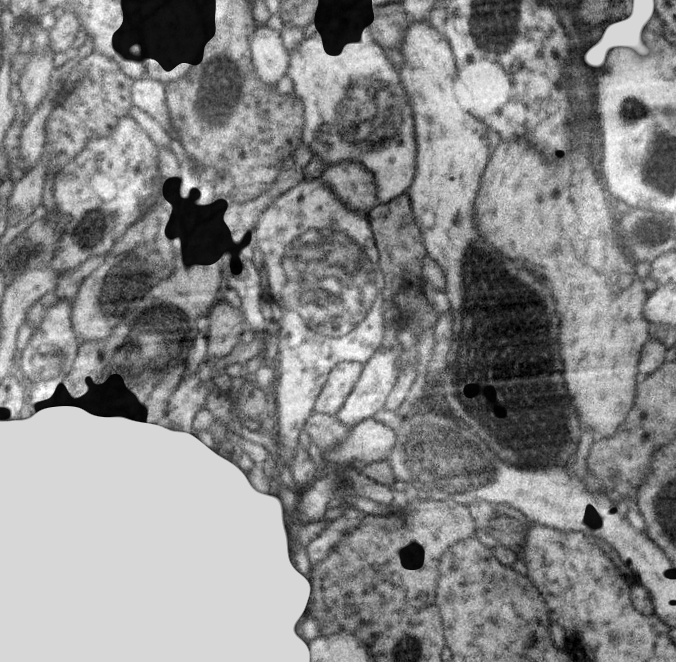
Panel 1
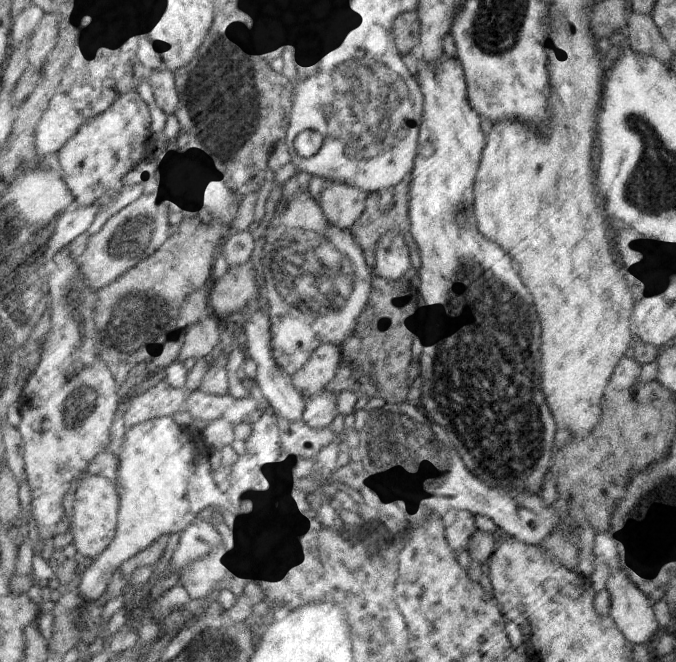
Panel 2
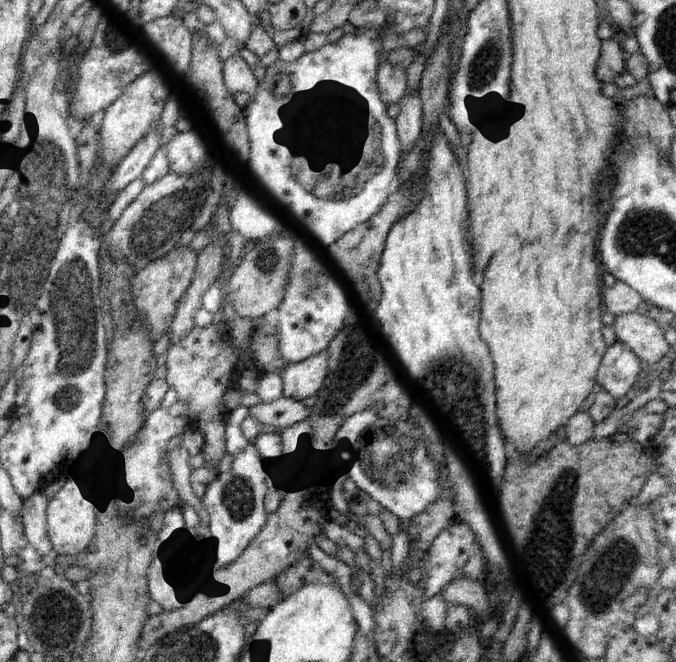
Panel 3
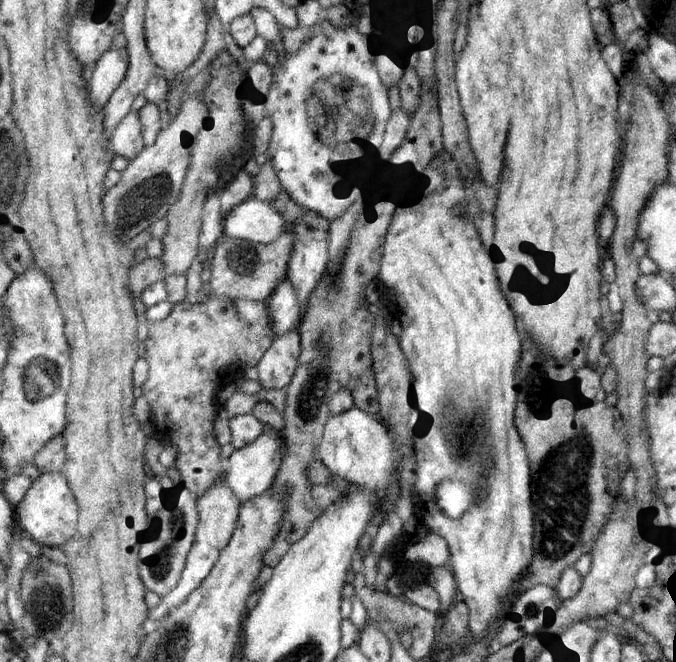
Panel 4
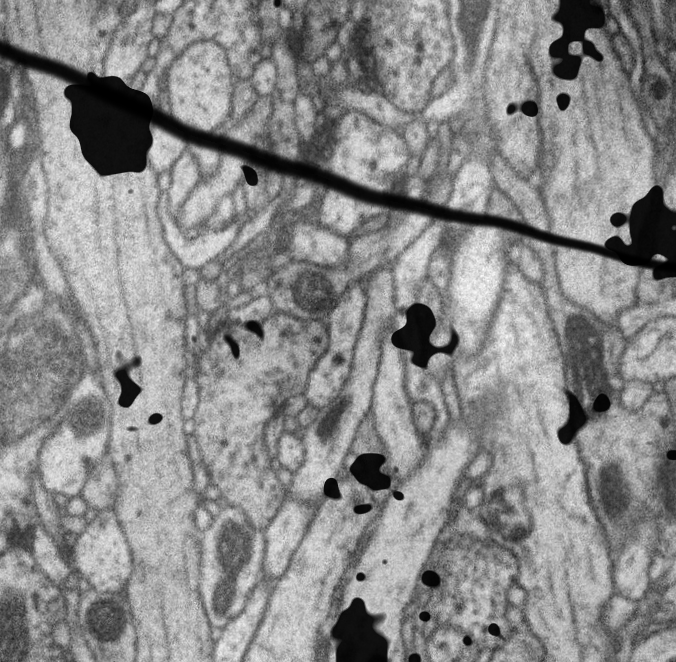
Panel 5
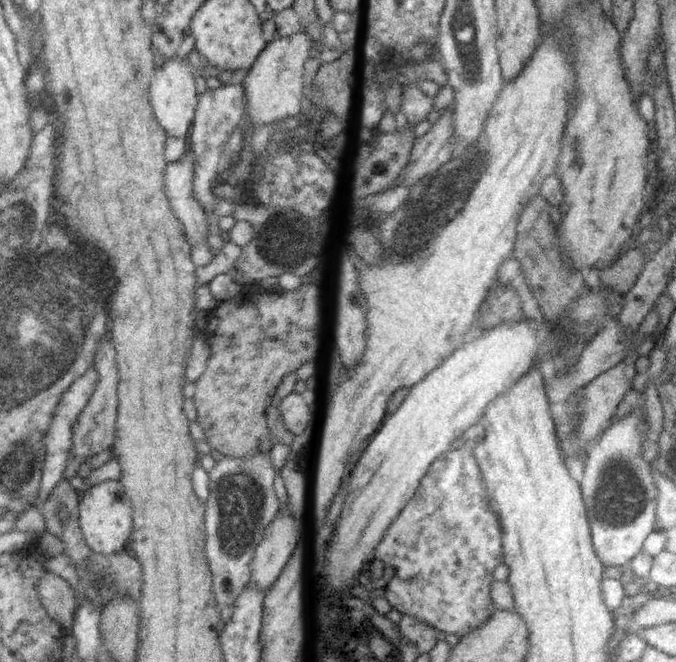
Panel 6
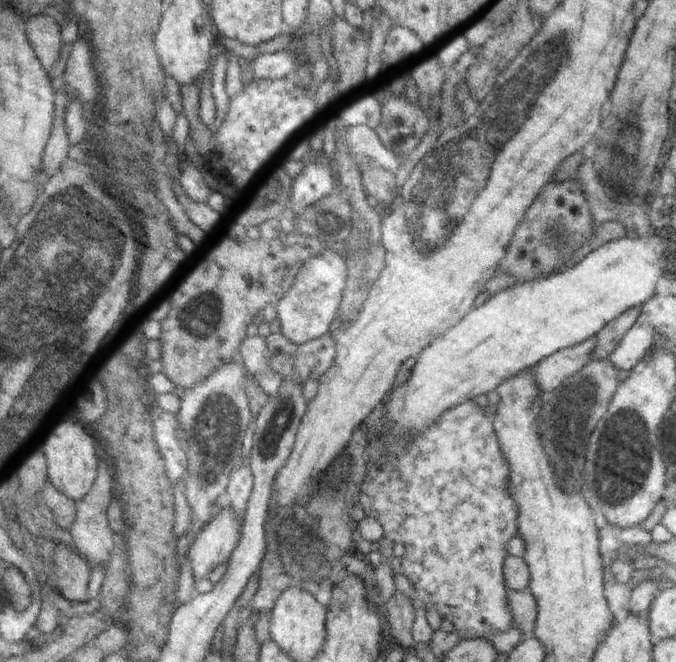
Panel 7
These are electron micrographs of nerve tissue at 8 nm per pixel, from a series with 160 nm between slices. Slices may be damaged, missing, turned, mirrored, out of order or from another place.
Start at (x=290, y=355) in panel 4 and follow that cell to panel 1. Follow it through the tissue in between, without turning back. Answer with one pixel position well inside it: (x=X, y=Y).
(x=343, y=380)

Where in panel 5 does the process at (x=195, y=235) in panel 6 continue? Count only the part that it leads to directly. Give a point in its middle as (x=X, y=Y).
(x=185, y=176)

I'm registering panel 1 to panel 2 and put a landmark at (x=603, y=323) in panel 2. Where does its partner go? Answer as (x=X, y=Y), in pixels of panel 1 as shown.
(x=621, y=309)

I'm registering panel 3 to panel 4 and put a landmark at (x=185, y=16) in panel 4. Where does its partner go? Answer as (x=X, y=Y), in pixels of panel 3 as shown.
(x=181, y=51)

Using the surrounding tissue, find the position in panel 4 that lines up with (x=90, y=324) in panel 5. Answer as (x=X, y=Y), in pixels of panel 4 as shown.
(x=46, y=285)

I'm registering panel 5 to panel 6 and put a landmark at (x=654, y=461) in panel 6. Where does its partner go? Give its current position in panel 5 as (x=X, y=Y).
(x=675, y=478)

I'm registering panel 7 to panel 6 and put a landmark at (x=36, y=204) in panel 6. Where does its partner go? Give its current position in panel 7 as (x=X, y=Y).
(x=42, y=168)

